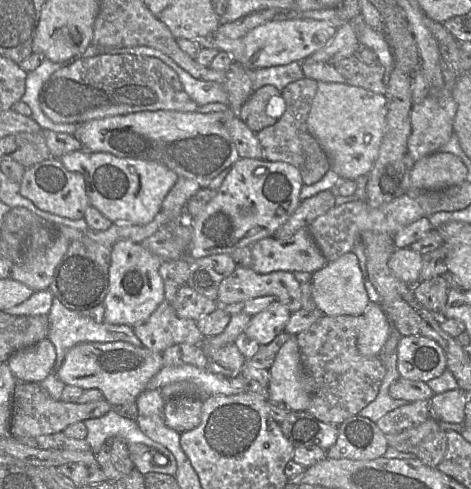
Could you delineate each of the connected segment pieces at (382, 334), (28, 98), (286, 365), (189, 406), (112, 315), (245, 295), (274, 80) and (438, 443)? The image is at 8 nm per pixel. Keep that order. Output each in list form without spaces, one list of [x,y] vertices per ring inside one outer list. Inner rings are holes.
[[[369,302],[363,313],[364,325],[357,337],[357,349],[363,356],[378,356],[391,332],[391,323],[379,303]]]
[[[86,50],[64,62],[55,63],[45,58],[44,62],[35,70],[28,72],[25,81],[25,92],[21,102],[27,104],[31,109],[31,117],[35,120],[42,130],[50,130],[56,133],[67,133],[74,135],[79,123],[55,123],[51,121],[41,110],[39,95],[43,85],[51,75],[86,54]]]
[[[292,335],[280,348],[269,373],[268,400],[283,404],[291,411],[306,411],[311,397],[301,385],[301,360],[296,335]]]
[[[176,396],[166,399],[163,415],[165,424],[183,433],[196,428],[201,422],[204,397]]]
[[[121,240],[112,246],[109,267],[109,289],[103,304],[105,306],[104,321],[110,324],[126,324],[135,326],[147,320],[165,299],[164,280],[159,274],[162,259],[145,249],[141,243]]]
[[[237,266],[218,288],[219,305],[272,295],[294,313],[302,308],[301,283],[293,272],[273,271],[260,274],[251,267]]]
[[[293,61],[287,65],[250,70],[249,76],[254,91],[265,85],[275,86],[279,91],[282,91],[288,84],[305,77],[301,69],[301,62],[298,61]]]
[[[430,417],[422,424],[398,434],[386,434],[388,446],[400,452],[413,453],[425,465],[435,468],[447,450],[445,431]]]

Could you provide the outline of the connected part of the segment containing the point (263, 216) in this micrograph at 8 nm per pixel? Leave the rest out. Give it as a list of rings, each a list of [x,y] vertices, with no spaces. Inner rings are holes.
[[[240,157],[230,167],[215,197],[197,216],[188,220],[193,229],[188,258],[231,254],[239,247],[251,246],[262,238],[272,236],[298,208],[303,185],[300,171],[291,164]],[[258,167],[265,168],[260,176],[254,174]]]

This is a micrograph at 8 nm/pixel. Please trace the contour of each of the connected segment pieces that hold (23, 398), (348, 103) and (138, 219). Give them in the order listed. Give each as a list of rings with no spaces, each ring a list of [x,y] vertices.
[[[17,382],[12,402],[10,435],[15,438],[48,436],[63,432],[69,425],[98,418],[114,408],[106,399],[87,403],[64,402],[53,399],[49,393],[35,382]]]
[[[318,81],[317,85],[307,119],[308,131],[325,151],[331,169],[341,178],[356,180],[368,176],[386,130],[385,95],[347,83]]]
[[[80,150],[59,158],[71,172],[79,172],[85,180],[85,190],[91,206],[112,223],[147,224],[153,220],[169,190],[178,180],[178,175],[155,161],[120,158],[106,152]]]

